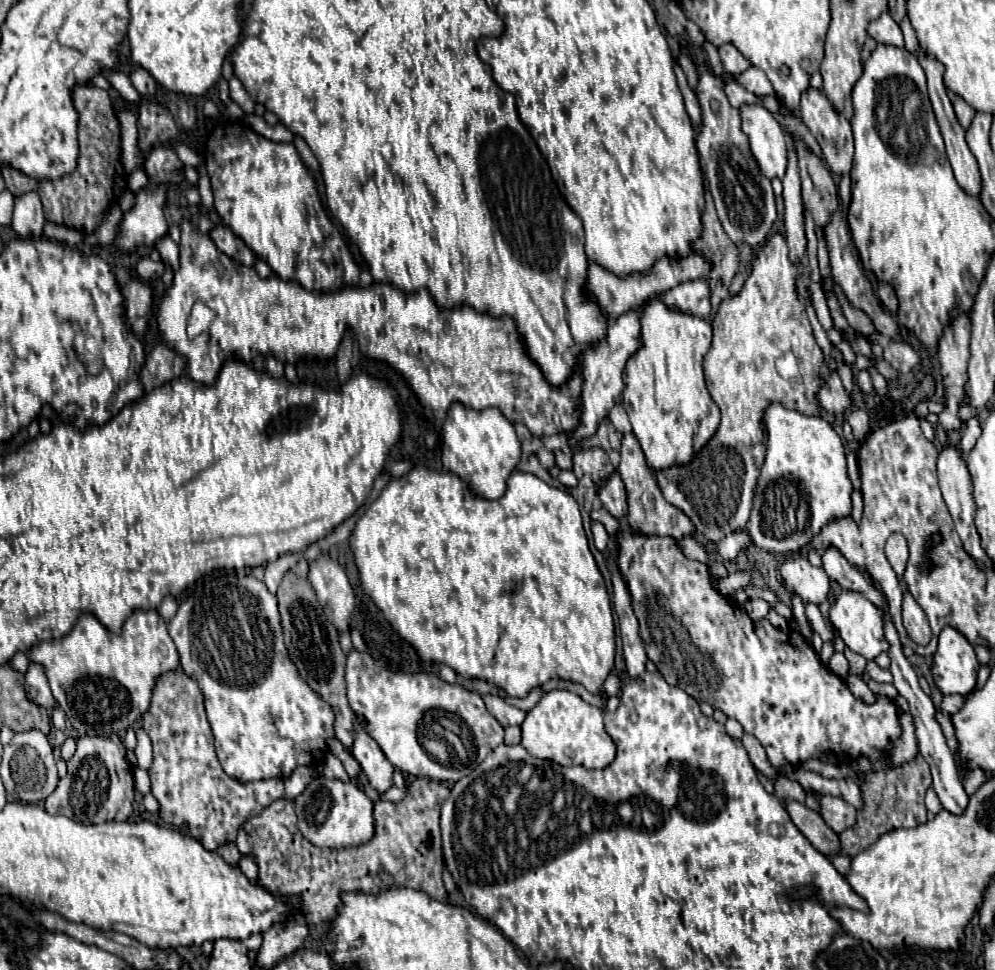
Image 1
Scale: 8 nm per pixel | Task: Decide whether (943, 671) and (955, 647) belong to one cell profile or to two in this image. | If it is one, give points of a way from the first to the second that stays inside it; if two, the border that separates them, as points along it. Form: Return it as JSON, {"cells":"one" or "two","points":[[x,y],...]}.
{"cells":"one","points":[[941,670]]}

